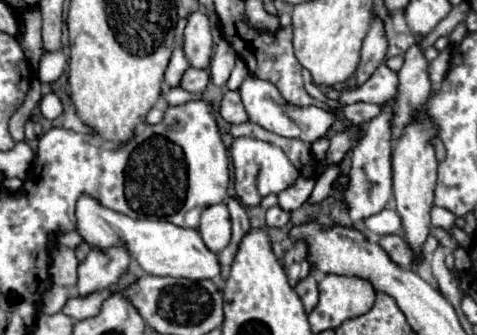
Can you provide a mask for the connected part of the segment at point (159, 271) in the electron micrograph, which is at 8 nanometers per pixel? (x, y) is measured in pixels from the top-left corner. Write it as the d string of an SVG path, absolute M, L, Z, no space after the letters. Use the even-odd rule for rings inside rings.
M84 194L76 202L76 230L90 244L98 248L110 248L120 242L128 246L130 256L136 258L140 268L148 274L156 276L174 276L174 278L218 278L220 276L220 260L218 254L208 250L202 242L198 230L180 228L168 220L138 220L124 216L120 212L104 208L96 198Z

